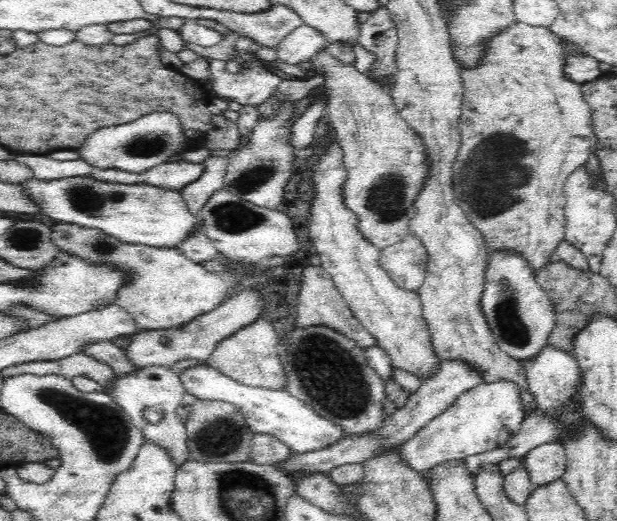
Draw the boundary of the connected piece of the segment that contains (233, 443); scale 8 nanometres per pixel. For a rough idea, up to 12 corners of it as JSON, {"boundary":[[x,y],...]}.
{"boundary":[[197,399],[188,458],[250,460],[246,418],[230,402]]}

